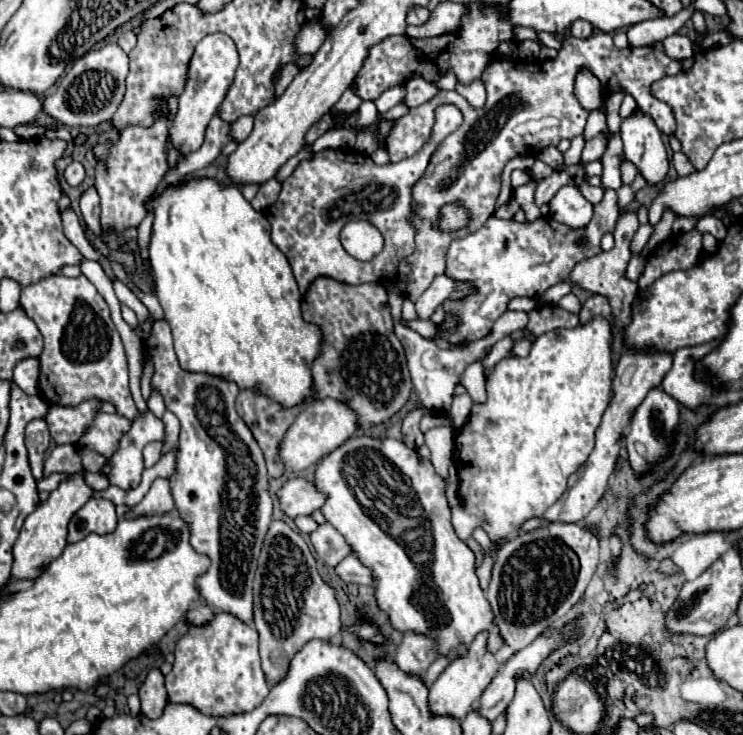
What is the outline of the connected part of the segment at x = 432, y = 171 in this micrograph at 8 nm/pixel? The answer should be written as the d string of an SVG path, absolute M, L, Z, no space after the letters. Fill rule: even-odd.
M594 33L588 39L566 35L556 59L548 61L492 61L492 65L488 65L482 73L482 81L488 93L486 105L482 109L472 107L456 91L440 91L432 101L410 109L408 115L396 121L396 129L392 129L392 137L388 137L386 145L390 161L408 159L422 149L422 145L432 135L438 105L456 105L464 113L462 127L446 137L446 141L436 151L436 157L432 157L424 181L418 181L416 189L412 189L416 197L416 215L412 219L416 225L416 249L412 257L408 257L408 261L404 261L396 271L396 281L410 279L410 285L406 289L408 299L416 301L420 293L434 281L434 277L444 275L450 243L476 233L494 213L494 201L500 193L500 173L512 157L532 155L532 149L534 153L540 153L548 145L556 147L560 139L574 139L576 135L582 135L588 111L578 103L574 95L574 81L582 69L588 69L594 77L598 77L606 93L622 91L626 95L632 95L638 103L638 109L654 119L660 133L668 137L676 133L676 119L672 109L666 103L646 95L650 95L650 85L654 81L666 75L678 75L682 71L682 61L668 57L662 49L662 43L618 49L612 43L610 33ZM448 201L464 201L468 205L470 225L460 233L440 233L430 227L436 219L436 209Z

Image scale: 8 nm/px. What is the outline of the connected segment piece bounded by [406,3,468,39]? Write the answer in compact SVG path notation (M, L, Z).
M444 3L438 5L438 9L434 13L430 13L430 19L420 25L408 25L406 35L414 37L414 39L422 39L422 37L440 37L446 33L456 33L462 25L462 17L468 13L468 5L464 3Z

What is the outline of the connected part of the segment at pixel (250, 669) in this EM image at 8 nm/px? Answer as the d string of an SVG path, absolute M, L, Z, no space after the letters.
M218 611L208 625L202 625L202 627L190 625L188 633L176 643L174 655L176 655L176 661L174 661L172 673L166 675L166 691L172 703L188 703L200 709L204 715L218 717L218 715L252 711L256 705L260 705L260 701L264 701L264 697L270 691L270 685L260 667L258 631L230 613Z

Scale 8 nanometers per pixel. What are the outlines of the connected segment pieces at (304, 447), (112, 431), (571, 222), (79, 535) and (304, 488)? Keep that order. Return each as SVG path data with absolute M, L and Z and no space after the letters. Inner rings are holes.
M332 399L314 401L312 405L308 405L308 409L304 409L304 413L300 413L300 417L288 429L280 445L280 459L286 465L286 477L298 475L306 467L310 467L314 461L318 461L322 455L340 447L354 433L356 433L356 417L344 403L332 401Z
M100 413L92 421L88 433L80 439L80 445L86 449L92 449L104 457L112 457L120 439L124 437L124 433L128 433L130 425L132 423L126 417Z
M574 185L562 187L550 201L552 217L558 223L568 225L572 229L586 227L592 219L592 209L594 209L592 203L586 201L584 195L580 193L580 189Z
M90 499L80 507L68 525L68 543L82 541L90 533L108 535L116 529L114 503L108 499Z
M308 479L286 481L286 485L278 491L278 495L280 495L280 507L288 517L312 515L314 511L322 509L322 505L328 499L328 495Z

